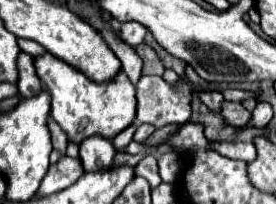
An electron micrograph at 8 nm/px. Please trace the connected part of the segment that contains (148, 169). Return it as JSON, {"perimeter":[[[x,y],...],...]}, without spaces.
{"perimeter":[[[148,154],[144,160],[138,162],[136,174],[138,174],[138,176],[144,176],[144,178],[150,182],[152,188],[156,188],[156,186],[162,184],[162,180],[160,180],[160,176],[158,176],[158,164],[156,164],[156,158],[154,158],[152,154]]]}

